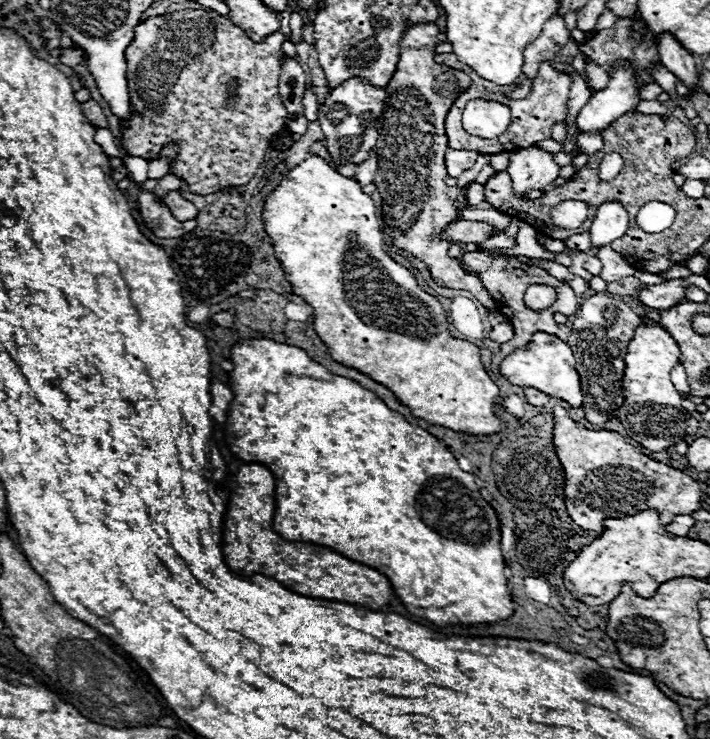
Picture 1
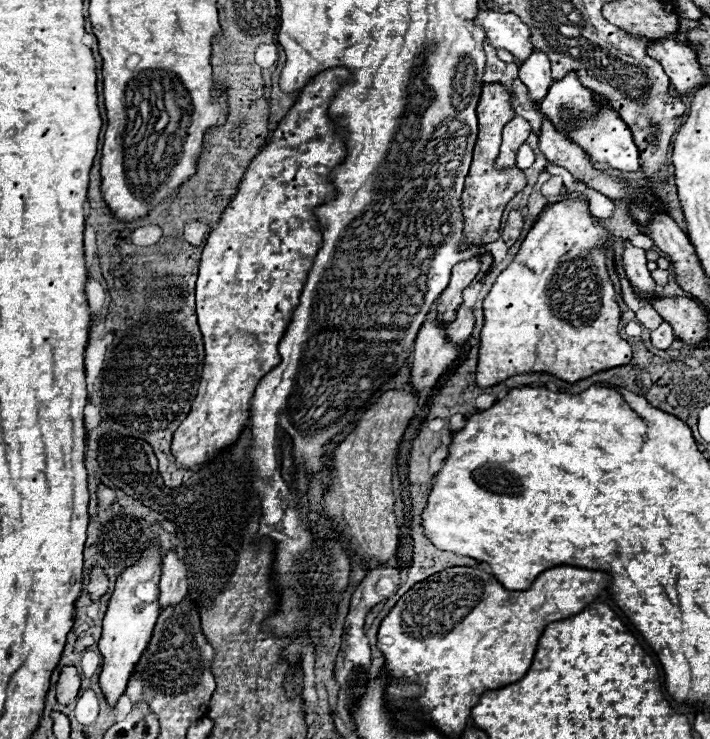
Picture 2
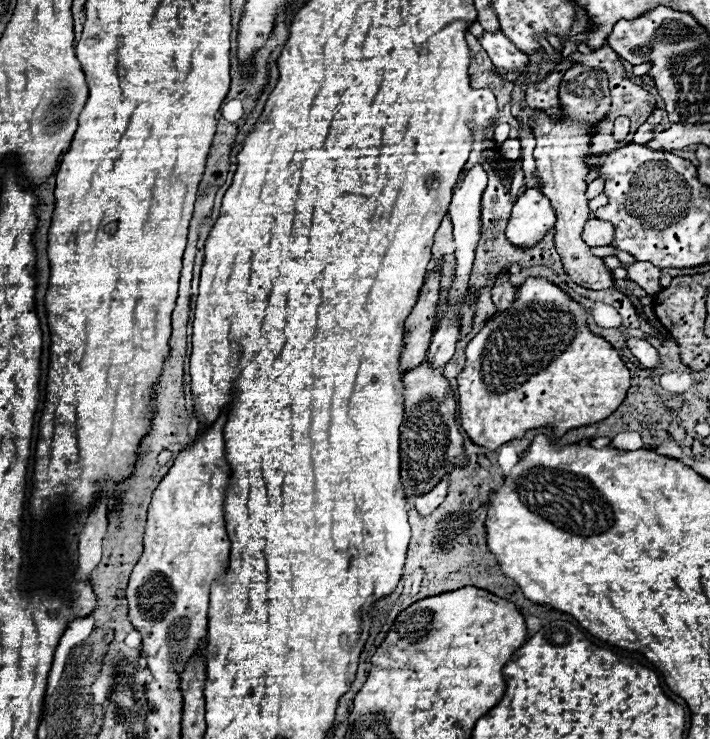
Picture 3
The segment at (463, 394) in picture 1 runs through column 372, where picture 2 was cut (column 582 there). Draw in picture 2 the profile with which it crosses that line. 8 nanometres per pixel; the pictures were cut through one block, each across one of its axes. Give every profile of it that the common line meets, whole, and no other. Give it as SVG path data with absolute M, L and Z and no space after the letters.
M580 200L558 202L540 214L538 222L524 238L514 262L496 278L492 290L484 298L484 328L476 368L478 388L492 388L502 380L530 372L552 374L574 384L632 360L630 344L618 334L620 308L606 272L604 256L608 238L610 234L592 222L588 206Z

